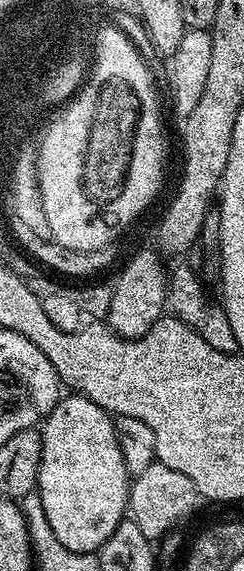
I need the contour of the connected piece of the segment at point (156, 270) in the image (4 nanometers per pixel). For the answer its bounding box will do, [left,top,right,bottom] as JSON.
[108,248,168,340]

